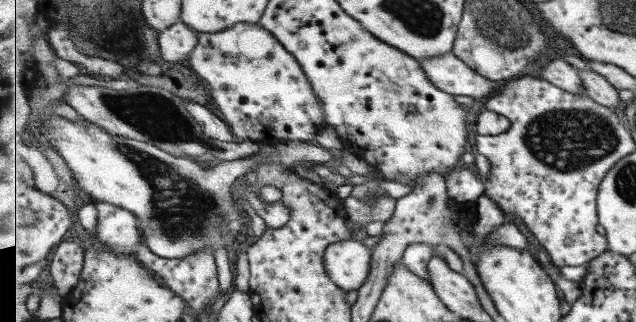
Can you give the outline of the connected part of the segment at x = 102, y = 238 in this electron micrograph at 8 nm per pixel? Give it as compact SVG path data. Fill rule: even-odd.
M94 202L99 210L95 238L120 256L135 255L142 240L138 219L133 212L110 202Z

